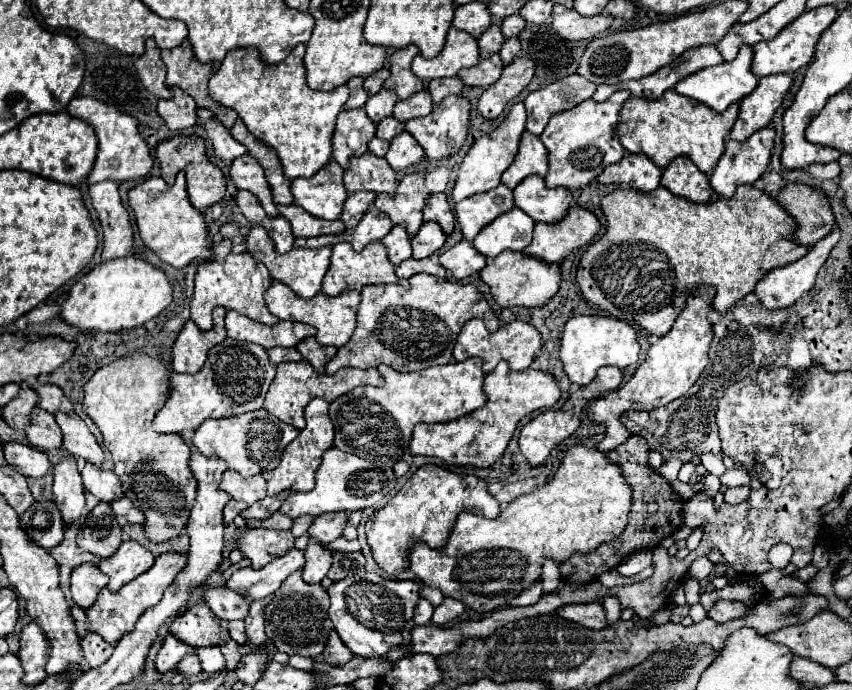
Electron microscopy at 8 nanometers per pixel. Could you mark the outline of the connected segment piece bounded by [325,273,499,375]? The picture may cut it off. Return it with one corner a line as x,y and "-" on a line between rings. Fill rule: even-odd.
425,273
409,279
409,289
401,285
365,285
357,311
357,329
347,345
327,363
325,373
331,375
341,367
369,369
385,363
395,371
415,371
453,361
453,345
461,327
469,319
483,319
493,333
499,329
499,319
485,297
467,283
439,281

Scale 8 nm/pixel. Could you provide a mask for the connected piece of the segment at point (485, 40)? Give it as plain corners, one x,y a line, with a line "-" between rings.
491,25
479,39
479,51
481,51
481,59
491,57
493,53
497,53
501,49
501,43
505,41
505,37
501,35
501,29
497,25

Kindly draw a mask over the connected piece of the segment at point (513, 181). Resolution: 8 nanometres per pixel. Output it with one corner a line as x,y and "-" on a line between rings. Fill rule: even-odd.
523,133
519,141
519,153
511,167
501,175
501,183
515,189
529,175
547,175
547,149
533,133

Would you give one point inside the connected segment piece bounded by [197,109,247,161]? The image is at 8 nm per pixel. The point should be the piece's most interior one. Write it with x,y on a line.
225,147

